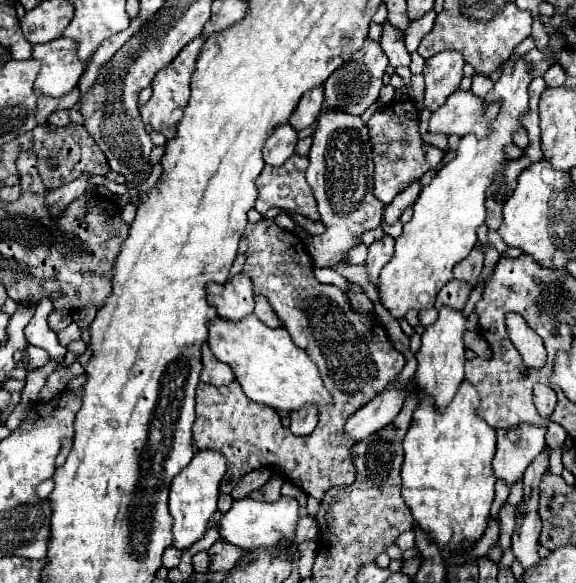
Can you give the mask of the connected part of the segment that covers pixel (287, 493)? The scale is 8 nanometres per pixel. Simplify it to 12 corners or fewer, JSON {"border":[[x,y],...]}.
{"border":[[290,481],[282,485],[281,495],[296,497],[296,501],[306,505],[306,495],[300,487]]}

